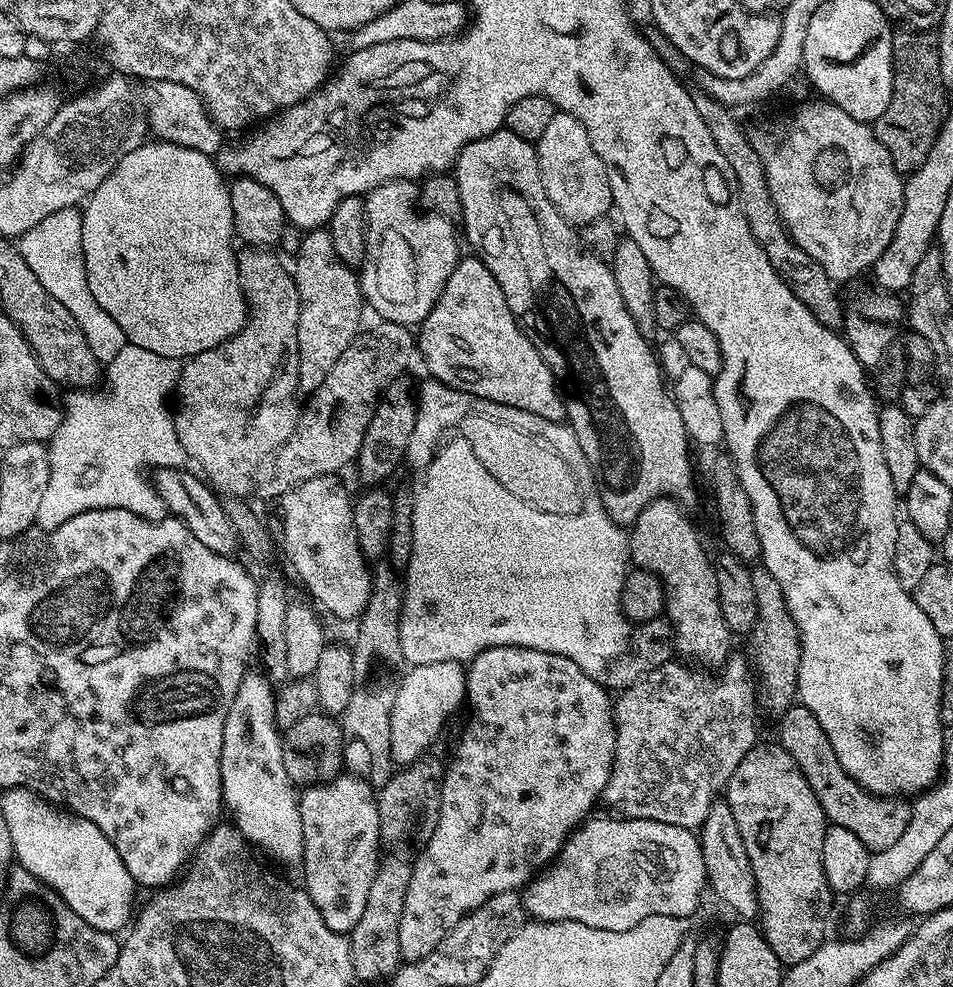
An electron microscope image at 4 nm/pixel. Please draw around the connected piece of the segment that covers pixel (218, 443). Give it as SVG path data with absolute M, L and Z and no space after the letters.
M244 246L237 251L236 261L238 262L238 274L240 275L240 285L244 291L244 300L248 304L248 320L244 323L244 329L237 336L231 336L226 342L222 342L214 350L206 350L202 354L191 357L183 361L180 370L180 380L174 389L174 440L177 445L184 447L184 452L201 468L199 471L206 477L207 483L211 485L217 493L228 496L245 495L244 491L251 489L254 484L252 475L260 468L260 463L267 461L275 453L277 448L281 448L294 434L296 424L300 420L302 411L301 401L296 401L298 397L298 314L300 313L300 299L296 289L296 277L288 268L275 256L275 251L266 248L254 248Z

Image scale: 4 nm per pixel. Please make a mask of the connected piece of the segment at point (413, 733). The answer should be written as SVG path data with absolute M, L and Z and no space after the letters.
M459 660L417 664L401 675L394 710L390 710L390 754L393 765L417 763L420 755L439 738L448 715L463 703L465 675L465 665Z

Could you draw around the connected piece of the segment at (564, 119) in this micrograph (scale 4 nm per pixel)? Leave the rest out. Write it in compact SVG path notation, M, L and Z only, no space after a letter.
M558 110L546 125L542 138L535 141L535 146L540 181L550 202L554 202L554 210L558 210L565 222L582 226L613 211L608 168L602 158L594 154L594 146L590 146L590 134L586 134L586 126L582 126L578 118Z

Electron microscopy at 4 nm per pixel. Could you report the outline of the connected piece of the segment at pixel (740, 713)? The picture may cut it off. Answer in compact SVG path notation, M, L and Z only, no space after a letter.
M729 655L719 669L721 672L717 674L716 680L704 672L695 672L694 669L687 668L684 664L669 662L658 666L658 670L650 670L650 674L646 674L646 678L634 682L634 686L623 689L617 695L620 697L615 697L616 757L612 763L612 773L608 779L608 784L602 795L603 803L606 802L610 807L617 808L620 811L617 813L633 820L653 820L654 822L666 822L670 826L699 829L700 825L704 823L706 814L710 814L710 806L717 801L719 796L716 795L719 792L721 795L727 789L730 774L734 774L738 762L742 762L742 758L746 758L749 750L758 743L759 736L756 735L760 732L760 712L762 713L761 705L758 703L758 684L754 679L754 672L749 661L745 657L744 660L740 656Z

